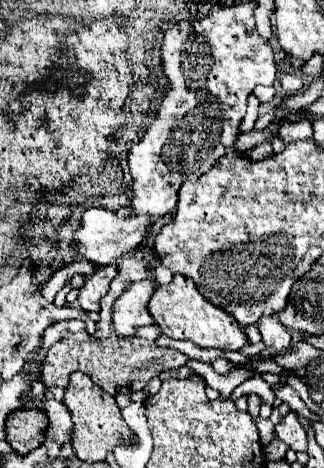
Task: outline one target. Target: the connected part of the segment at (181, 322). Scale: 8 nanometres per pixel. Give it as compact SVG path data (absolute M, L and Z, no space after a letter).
M175 275L169 285L159 285L155 295L149 301L149 313L153 315L155 323L161 327L161 333L173 339L187 339L193 341L197 347L221 349L221 351L239 351L249 345L249 339L243 327L231 317L231 313L211 305L201 293L195 289L193 279L183 275Z

